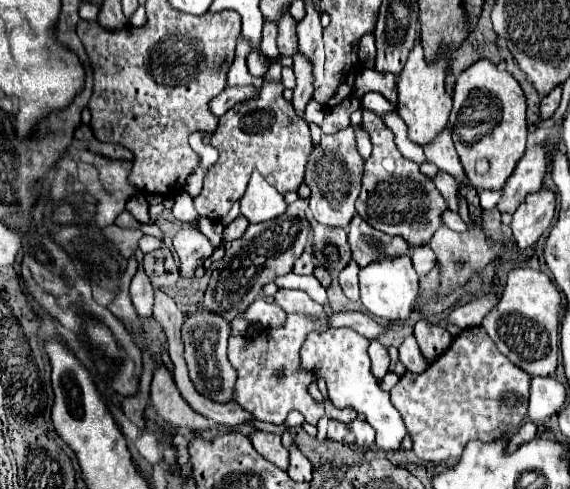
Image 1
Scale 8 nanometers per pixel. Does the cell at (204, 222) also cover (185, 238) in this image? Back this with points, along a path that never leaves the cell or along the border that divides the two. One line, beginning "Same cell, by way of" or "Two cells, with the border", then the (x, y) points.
Two cells, with the border (196, 223), (200, 231), (202, 231), (202, 233), (204, 233), (204, 235), (206, 235), (208, 239), (210, 239), (210, 242), (212, 243), (215, 249)

